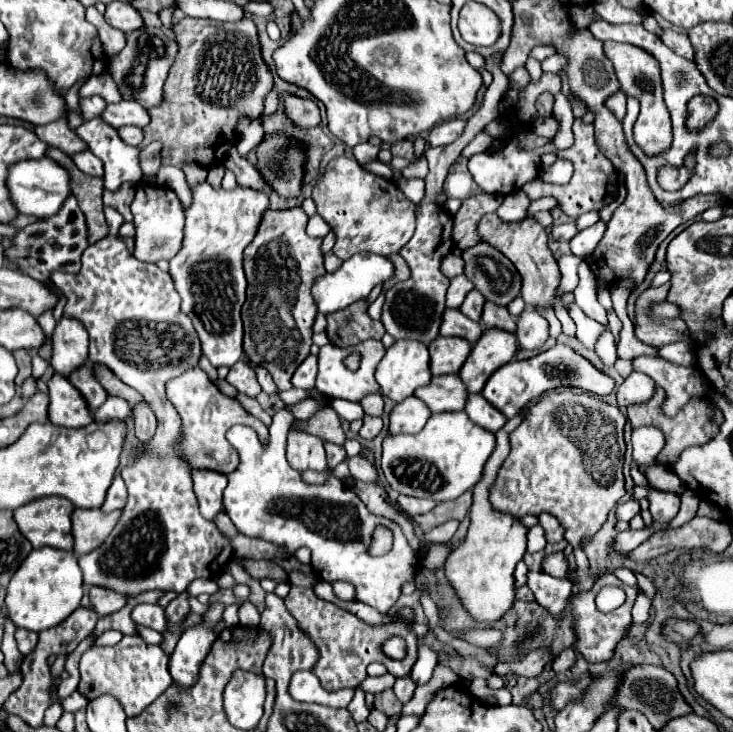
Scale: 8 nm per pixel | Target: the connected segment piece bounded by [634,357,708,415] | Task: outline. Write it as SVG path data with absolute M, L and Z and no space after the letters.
M636 357L634 369L646 373L658 387L664 389L664 411L670 415L678 413L690 397L704 395L708 391L708 381L696 367L680 367L660 357Z

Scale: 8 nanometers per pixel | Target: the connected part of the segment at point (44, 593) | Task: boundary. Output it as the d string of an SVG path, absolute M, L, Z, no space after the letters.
M42 547L34 549L24 559L24 565L20 565L20 569L14 573L6 593L6 609L16 627L24 627L38 633L42 629L56 627L60 621L72 615L72 611L80 607L82 595L84 595L82 571L76 563L74 553Z

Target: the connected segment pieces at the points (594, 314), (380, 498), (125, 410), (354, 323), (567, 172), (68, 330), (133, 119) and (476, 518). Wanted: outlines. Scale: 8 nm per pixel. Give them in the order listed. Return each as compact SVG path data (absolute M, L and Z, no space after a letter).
M586 260L580 263L578 273L580 273L580 283L578 283L578 287L574 289L576 305L578 305L588 317L592 317L594 321L598 321L598 323L608 323L608 319L606 319L606 309L604 309L604 307L598 303L598 299L596 299L594 273L592 273L592 269L588 267Z
M354 481L352 491L360 497L360 501L362 501L362 503L368 507L368 511L372 511L374 515L384 515L384 517L388 517L388 519L392 519L392 521L400 523L400 525L402 525L402 529L404 529L404 533L408 533L408 542L410 546L414 548L416 553L419 552L421 542L416 539L412 525L408 523L408 519L406 519L406 517L402 517L400 513L396 513L396 511L392 509L392 505L386 501L388 497L386 497L386 489L384 489L384 487Z
M108 397L104 405L100 405L94 413L96 421L110 421L110 419L124 419L130 413L130 405L122 397Z
M358 301L342 311L342 315L326 315L328 327L326 335L336 347L354 347L366 339L382 339L384 325L380 321L372 321L366 315L366 301Z
M556 159L550 167L544 167L540 171L540 179L546 183L568 183L574 173L572 161L568 159Z
M62 315L52 335L52 359L54 371L70 375L74 367L84 365L88 359L88 331L82 321Z
M122 101L116 105L108 105L108 109L104 109L102 119L112 125L114 129L122 127L122 125L136 125L136 127L144 127L150 117L148 111L138 103L138 101Z
M526 409L518 417L510 419L508 425L496 433L496 453L492 453L492 457L488 459L484 477L474 487L474 505L470 509L470 527L468 527L466 539L446 559L446 577L450 579L458 597L462 599L462 603L466 605L466 609L470 611L474 621L478 621L478 623L498 621L512 607L512 601L514 601L512 573L514 573L516 563L522 561L522 557L526 553L528 527L522 525L522 521L508 513L496 513L490 507L488 497L486 497L488 485L492 485L492 475L496 475L496 469L502 465L504 457L508 455L508 449L510 449L508 433L514 431L516 425L520 425L524 415L526 415Z

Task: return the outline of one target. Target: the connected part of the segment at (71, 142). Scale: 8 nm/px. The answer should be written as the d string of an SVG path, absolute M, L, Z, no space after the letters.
M56 121L56 123L52 123L52 125L36 127L36 135L38 135L44 143L62 149L62 151L68 153L68 155L74 155L74 153L86 149L84 141L80 141L80 137L76 137L76 133L68 127L66 121Z

